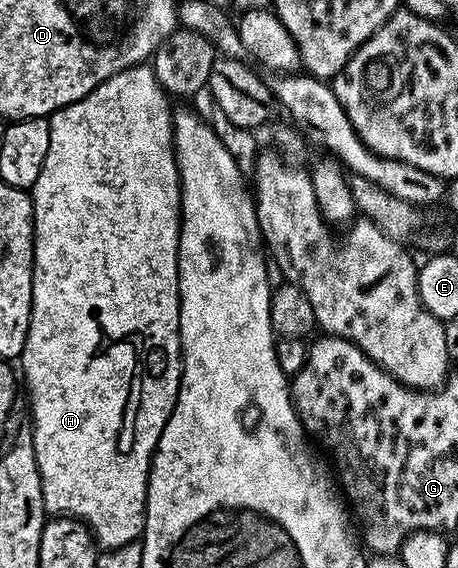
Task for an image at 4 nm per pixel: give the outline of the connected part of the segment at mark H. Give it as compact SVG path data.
M141 63L132 65L129 69L118 71L110 79L106 79L90 95L62 107L58 112L48 118L50 127L50 151L46 151L46 163L42 163L42 171L38 175L36 182L32 184L30 196L32 198L32 226L34 235L34 251L32 252L32 318L28 324L28 334L26 343L21 351L18 364L24 368L22 381L28 384L28 389L32 392L32 442L34 451L38 459L38 467L42 475L42 491L44 492L44 507L49 514L63 515L65 517L75 517L78 521L83 521L92 530L96 544L101 550L107 551L117 549L123 545L130 544L131 541L140 541L144 531L144 512L148 506L148 472L152 470L152 456L156 454L156 444L170 419L173 407L176 406L176 396L180 390L180 288L178 287L178 239L180 238L180 176L176 166L176 152L172 146L172 114L173 106L168 106L170 102L169 94L164 92L163 87L158 83L156 73L152 70L151 64Z

